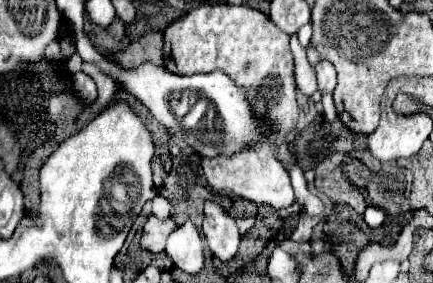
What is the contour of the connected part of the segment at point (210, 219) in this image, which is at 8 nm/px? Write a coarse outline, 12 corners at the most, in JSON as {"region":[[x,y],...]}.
{"region":[[204,206],[208,250],[228,262],[240,246],[236,220],[222,206]]}

